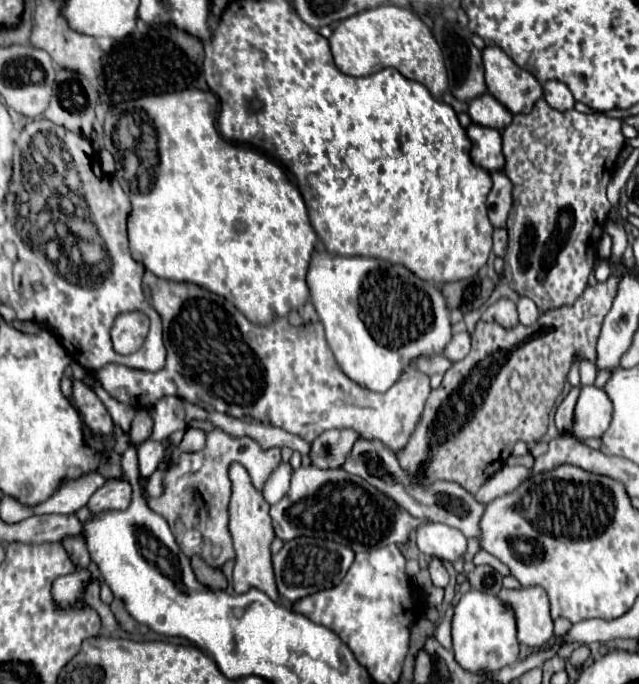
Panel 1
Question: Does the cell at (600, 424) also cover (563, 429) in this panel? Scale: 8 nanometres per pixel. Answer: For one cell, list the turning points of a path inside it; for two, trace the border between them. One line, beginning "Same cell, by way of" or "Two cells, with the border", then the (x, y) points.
Two cells, with the border (573, 434), (573, 418), (575, 406), (578, 397), (580, 396), (580, 391), (583, 387)

